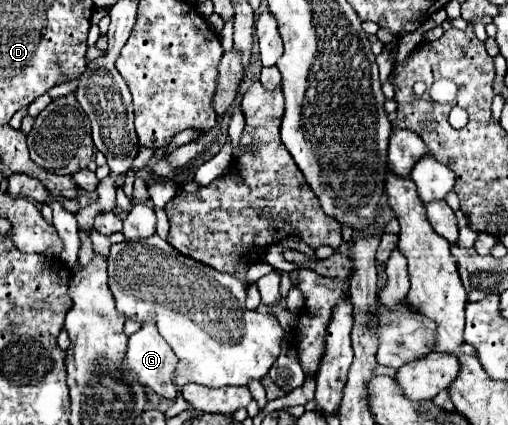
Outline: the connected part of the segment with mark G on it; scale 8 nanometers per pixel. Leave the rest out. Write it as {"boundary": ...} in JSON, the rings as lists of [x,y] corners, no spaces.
{"boundary":[[[152,320],[146,322],[136,334],[130,336],[124,364],[136,376],[136,382],[142,384],[142,388],[150,388],[150,390],[158,392],[158,395],[167,399],[177,397],[175,385],[172,384],[172,376],[174,376],[174,368],[176,368],[176,354],[166,344],[166,340],[158,334],[158,330],[156,330]]]}

